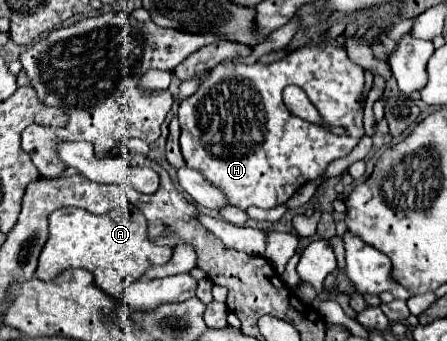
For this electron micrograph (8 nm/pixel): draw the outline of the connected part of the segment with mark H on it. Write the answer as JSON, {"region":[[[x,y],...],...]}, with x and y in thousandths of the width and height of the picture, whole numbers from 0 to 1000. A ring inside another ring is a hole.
{"region":[[[711,129],[711,135],[680,135],[644,158],[609,188],[541,188],[523,176],[492,182],[447,246],[443,270],[416,287],[398,317],[398,352],[407,375],[403,434],[421,493],[434,493],[465,516],[474,540],[488,540],[501,569],[510,575],[515,598],[550,616],[559,604],[582,610],[613,610],[640,598],[671,545],[694,528],[707,528],[725,510],[729,487],[752,469],[770,463],[787,446],[787,434],[814,399],[810,375],[810,293],[814,293],[814,205],[810,194],[792,188],[770,135],[756,129]],[[640,252],[671,252],[694,299],[711,317],[716,340],[734,370],[765,370],[770,393],[738,393],[725,370],[694,364],[667,340],[658,340],[631,293],[631,264]]]}

